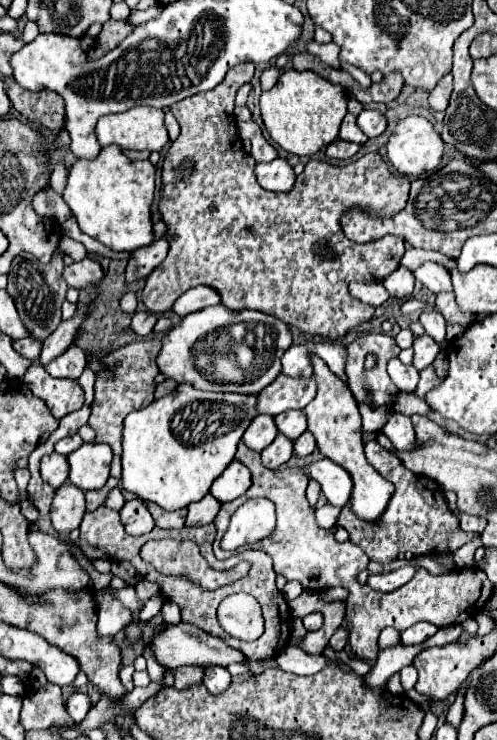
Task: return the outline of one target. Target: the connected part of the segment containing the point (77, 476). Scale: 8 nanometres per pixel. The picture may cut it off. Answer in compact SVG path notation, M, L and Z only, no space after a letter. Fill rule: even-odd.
M83 443L77 451L67 455L69 481L83 491L101 489L109 479L109 463L113 459L107 443Z

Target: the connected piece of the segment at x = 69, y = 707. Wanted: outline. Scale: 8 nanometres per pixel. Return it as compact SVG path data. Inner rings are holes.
M73 691L65 703L65 711L71 715L75 723L81 723L91 709L91 697L81 691Z

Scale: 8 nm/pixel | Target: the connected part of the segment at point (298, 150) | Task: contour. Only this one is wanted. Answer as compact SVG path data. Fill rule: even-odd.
M281 71L271 91L261 93L261 117L271 139L295 155L313 155L337 139L339 125L347 113L347 99L341 85L333 85L313 71Z

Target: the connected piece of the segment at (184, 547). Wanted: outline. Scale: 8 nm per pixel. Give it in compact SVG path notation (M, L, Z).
M161 539L161 541L147 541L141 549L141 557L153 565L159 573L169 575L169 577L186 576L192 582L196 583L201 589L213 591L219 587L231 584L241 577L245 577L251 569L251 565L247 561L241 561L239 565L227 569L227 571L217 571L213 567L207 565L207 561L201 557L199 547L195 545L195 541L175 541L175 539Z

